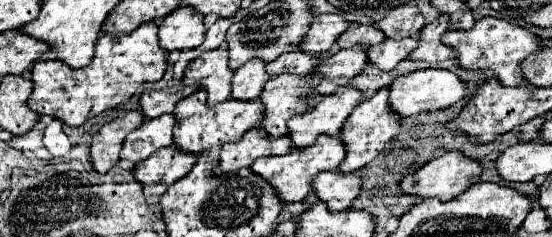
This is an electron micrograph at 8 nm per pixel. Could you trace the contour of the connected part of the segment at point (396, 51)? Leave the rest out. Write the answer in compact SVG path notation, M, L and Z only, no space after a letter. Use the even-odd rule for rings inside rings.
M407 37L407 39L399 39L399 41L391 41L385 39L379 45L369 47L367 51L367 61L383 71L391 71L399 61L407 59L407 55L415 49L415 45L419 43L419 37Z

